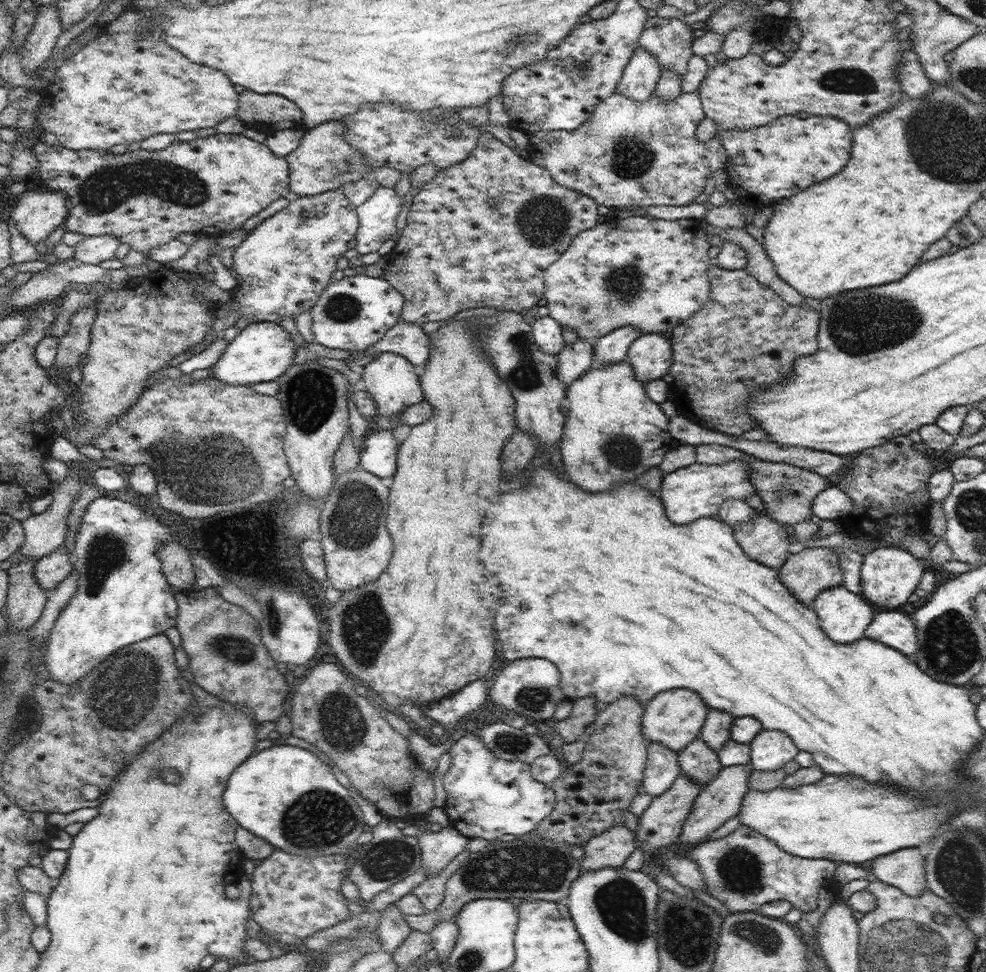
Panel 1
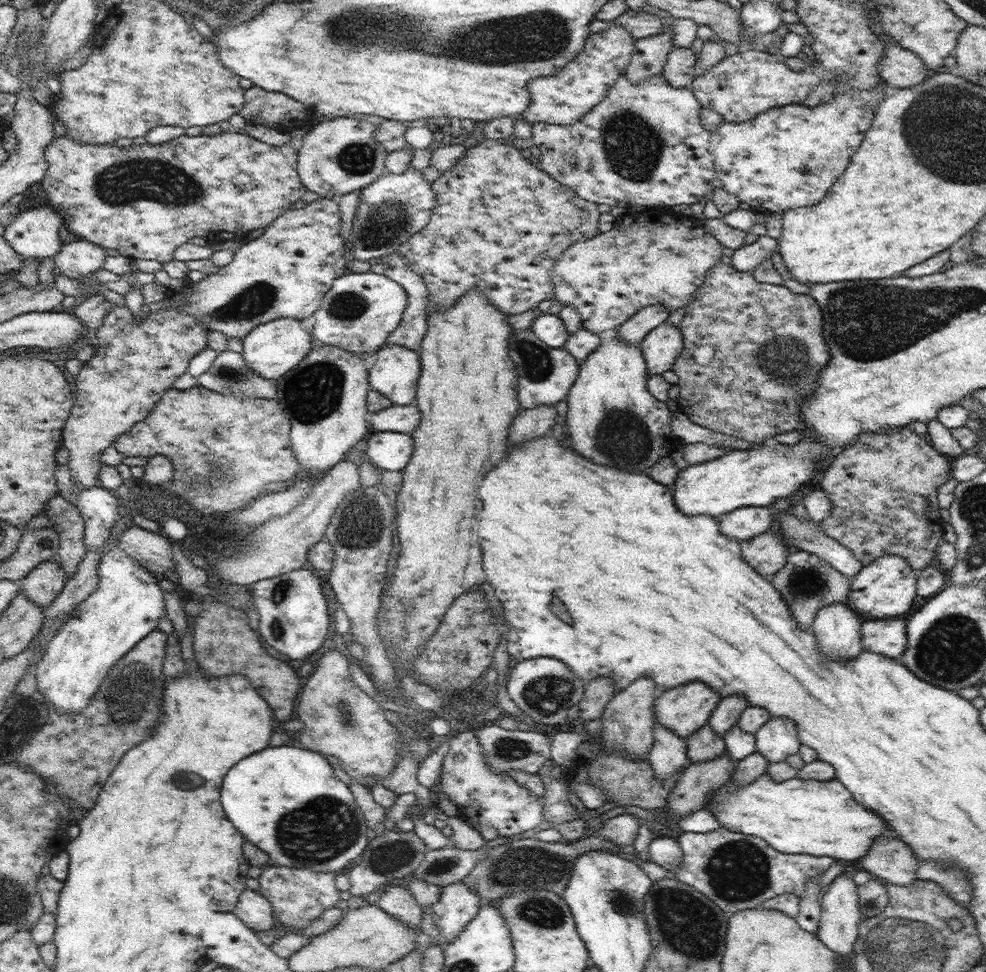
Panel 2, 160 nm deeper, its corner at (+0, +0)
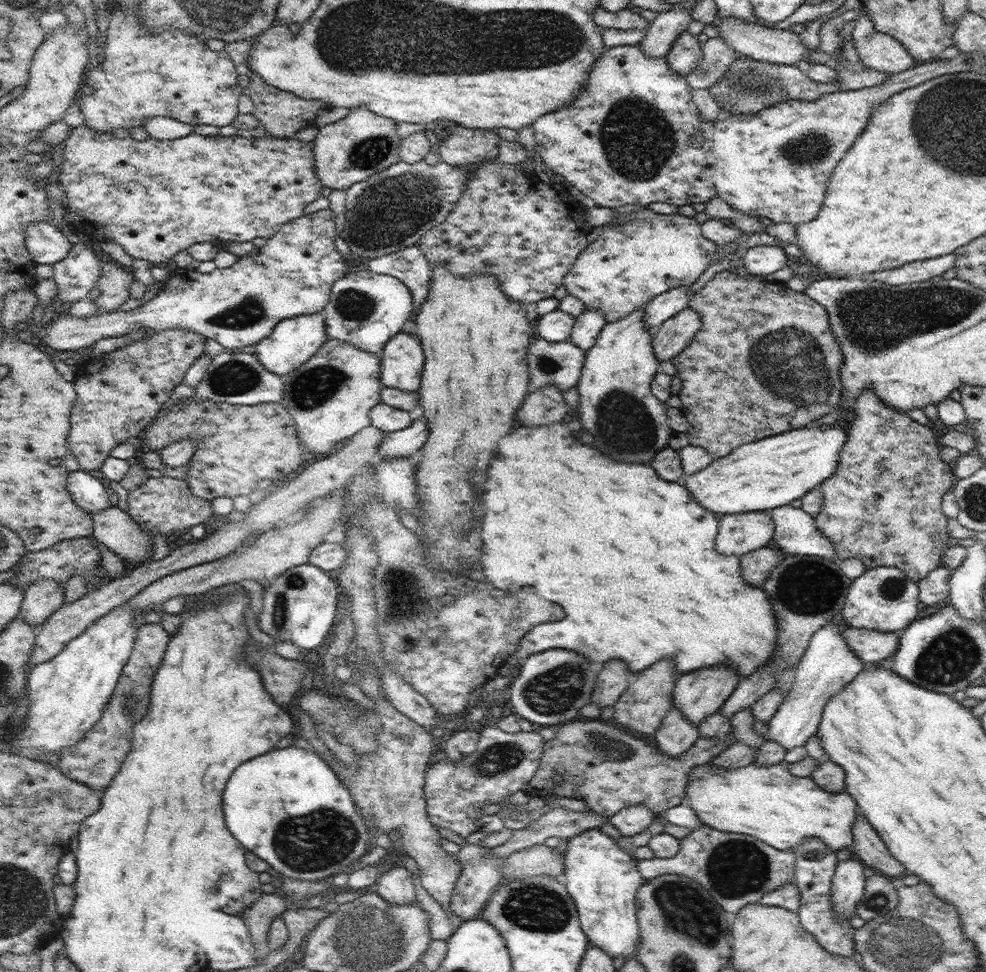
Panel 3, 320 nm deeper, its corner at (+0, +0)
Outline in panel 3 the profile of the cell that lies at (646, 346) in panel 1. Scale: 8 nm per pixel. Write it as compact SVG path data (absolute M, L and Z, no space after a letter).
M686 307L663 322L660 329L652 334L654 354L659 362L672 360L680 354L698 333L700 326L700 314L690 307Z

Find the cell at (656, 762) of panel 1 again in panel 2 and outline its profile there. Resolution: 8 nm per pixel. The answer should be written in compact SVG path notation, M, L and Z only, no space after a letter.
M658 724L654 727L653 737L654 742L646 760L650 761L660 780L670 778L692 763L687 755L687 738L682 738Z

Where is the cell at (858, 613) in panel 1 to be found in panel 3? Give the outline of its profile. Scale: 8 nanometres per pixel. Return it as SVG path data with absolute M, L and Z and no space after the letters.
M835 618L812 635L808 648L798 664L792 688L768 722L769 731L766 739L779 742L787 751L805 746L809 737L817 734L829 698L842 692L842 689L852 683L856 675L866 668L867 665L851 651L843 637L844 628L841 619Z

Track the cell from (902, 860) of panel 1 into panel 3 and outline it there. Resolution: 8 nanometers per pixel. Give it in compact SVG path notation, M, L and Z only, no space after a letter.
M858 811L858 818L852 825L853 852L864 865L880 870L883 875L900 877L906 874L905 866L890 854L888 847L863 814Z

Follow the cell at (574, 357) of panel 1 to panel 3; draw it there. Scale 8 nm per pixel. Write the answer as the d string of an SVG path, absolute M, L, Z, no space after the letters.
M585 309L575 318L574 327L568 340L576 343L584 352L596 344L602 328L606 326L606 317L599 310Z

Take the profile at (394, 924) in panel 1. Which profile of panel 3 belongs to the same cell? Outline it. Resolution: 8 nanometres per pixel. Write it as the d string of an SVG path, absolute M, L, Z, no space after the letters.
M396 865L382 873L376 883L376 892L393 905L416 903L413 875L404 867Z

